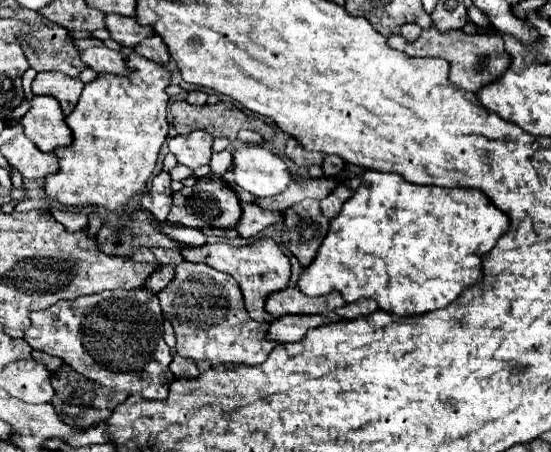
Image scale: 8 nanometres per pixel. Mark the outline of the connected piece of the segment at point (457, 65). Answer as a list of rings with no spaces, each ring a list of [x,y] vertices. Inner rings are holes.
[[[432,26],[428,30],[422,30],[422,34],[414,42],[406,42],[400,34],[392,34],[388,36],[388,46],[394,46],[396,50],[406,52],[408,56],[440,56],[448,60],[450,82],[470,92],[476,92],[482,86],[490,84],[510,66],[510,56],[504,50],[504,40],[496,34],[466,34],[464,30],[450,30],[442,34]]]

